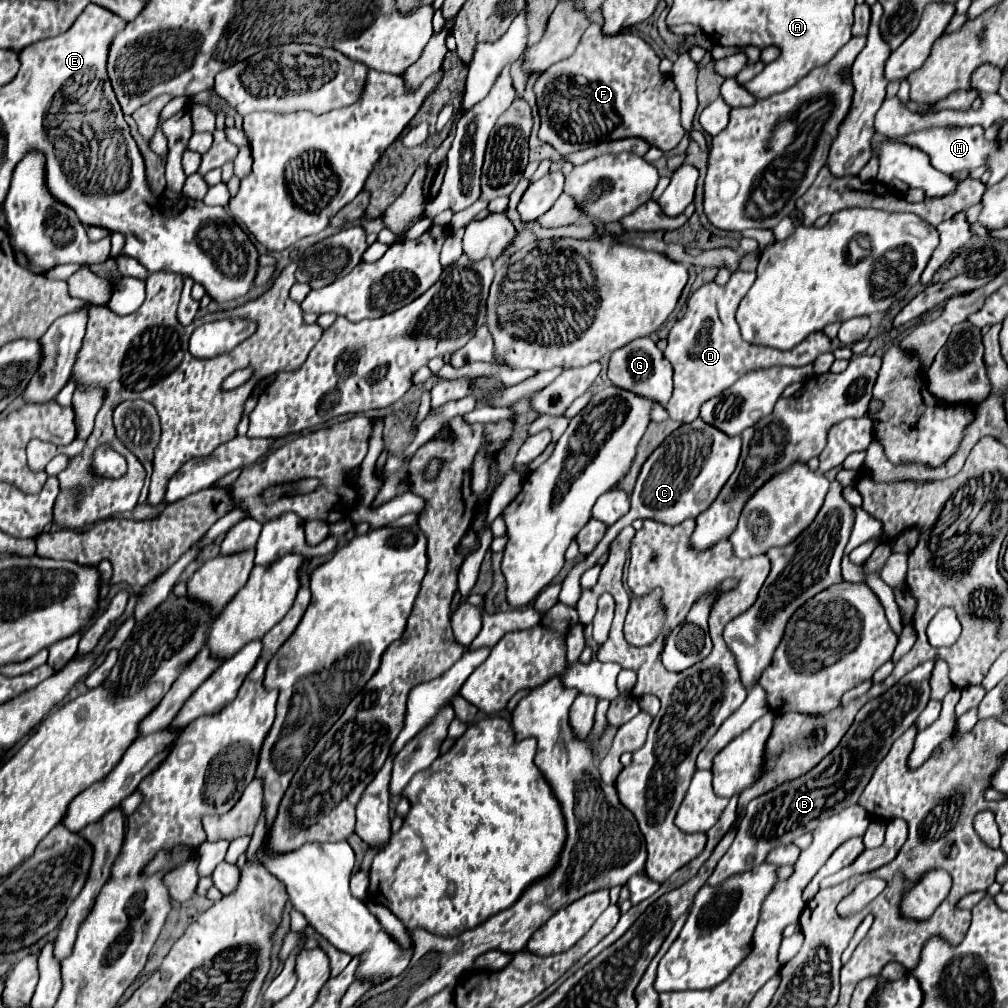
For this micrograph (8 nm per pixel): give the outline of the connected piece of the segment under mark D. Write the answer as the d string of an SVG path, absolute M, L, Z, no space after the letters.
M737 270L725 286L709 282L691 294L687 302L685 316L675 322L669 332L669 344L665 348L667 360L673 364L675 390L667 404L667 412L677 422L693 422L699 416L699 406L711 396L729 388L743 374L769 366L805 366L811 364L819 354L829 352L829 338L823 332L815 332L803 340L801 346L781 352L775 348L747 344L739 334L739 324L735 322L735 312L741 298L755 282L755 272Z

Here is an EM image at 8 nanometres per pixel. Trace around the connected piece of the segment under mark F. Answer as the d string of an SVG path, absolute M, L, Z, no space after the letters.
M596 23L585 30L577 50L569 58L553 64L535 80L533 92L541 118L537 136L541 142L553 146L561 156L619 138L641 138L649 146L669 152L683 140L685 134L681 126L679 90L675 88L673 78L659 70L659 56L653 48L635 34L603 36L601 26Z

